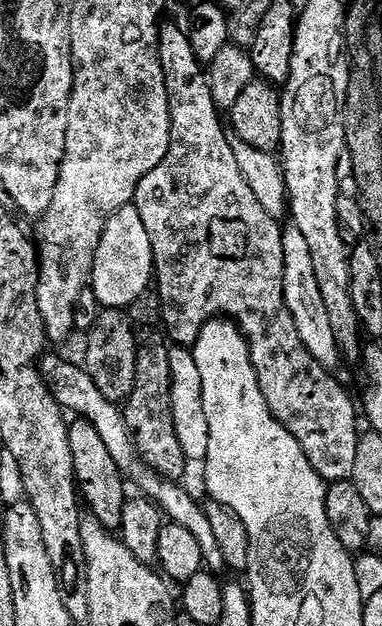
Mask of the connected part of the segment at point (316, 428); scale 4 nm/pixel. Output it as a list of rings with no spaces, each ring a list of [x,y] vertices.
[[[163,22],[158,28],[158,56],[160,65],[164,69],[164,81],[170,102],[170,144],[164,161],[160,161],[160,165],[156,165],[156,169],[149,171],[144,181],[140,181],[134,194],[133,205],[139,210],[140,218],[144,221],[152,245],[153,278],[156,280],[156,290],[162,302],[162,323],[167,331],[165,334],[171,344],[193,348],[194,343],[200,337],[200,329],[209,319],[222,316],[234,320],[250,346],[250,360],[256,369],[256,377],[260,381],[260,393],[264,393],[264,401],[268,401],[268,409],[272,409],[272,417],[276,417],[276,421],[280,421],[280,425],[284,425],[284,429],[288,429],[288,433],[292,433],[292,437],[300,441],[300,449],[304,449],[304,457],[308,457],[312,469],[316,469],[316,473],[323,481],[331,484],[349,480],[352,468],[356,466],[356,445],[360,438],[360,430],[358,431],[360,411],[359,408],[358,411],[354,408],[349,393],[342,388],[341,381],[337,379],[339,376],[323,369],[320,361],[316,361],[316,357],[312,357],[312,353],[304,349],[304,341],[300,341],[300,333],[296,333],[296,321],[292,321],[292,313],[288,313],[288,305],[284,301],[284,245],[279,220],[268,217],[268,213],[264,213],[264,208],[260,206],[260,201],[256,201],[252,189],[248,186],[248,181],[244,181],[244,173],[240,173],[236,153],[232,153],[232,145],[226,136],[227,128],[224,126],[223,116],[222,119],[218,116],[221,115],[220,108],[214,104],[210,80],[203,64],[198,62],[196,53],[192,49],[189,34],[183,28],[181,31],[174,23]]]

